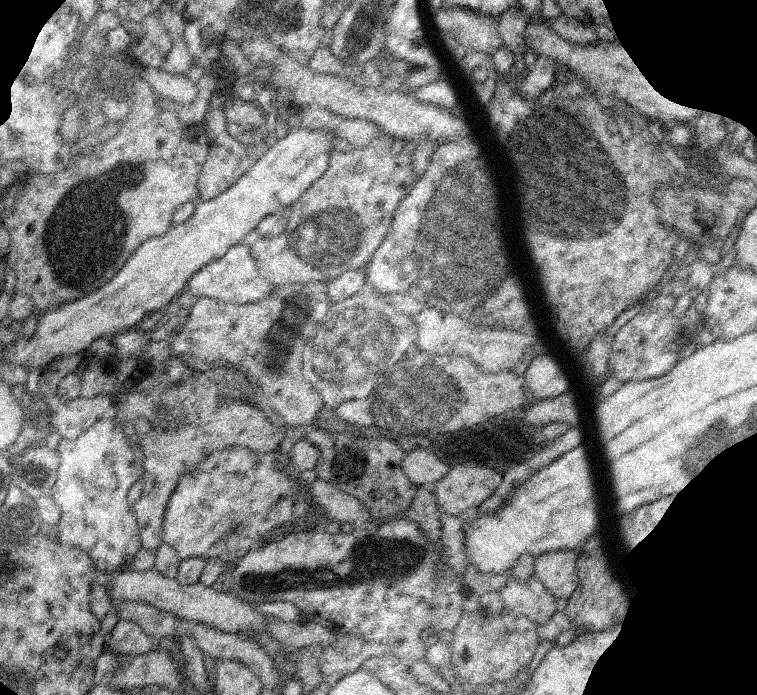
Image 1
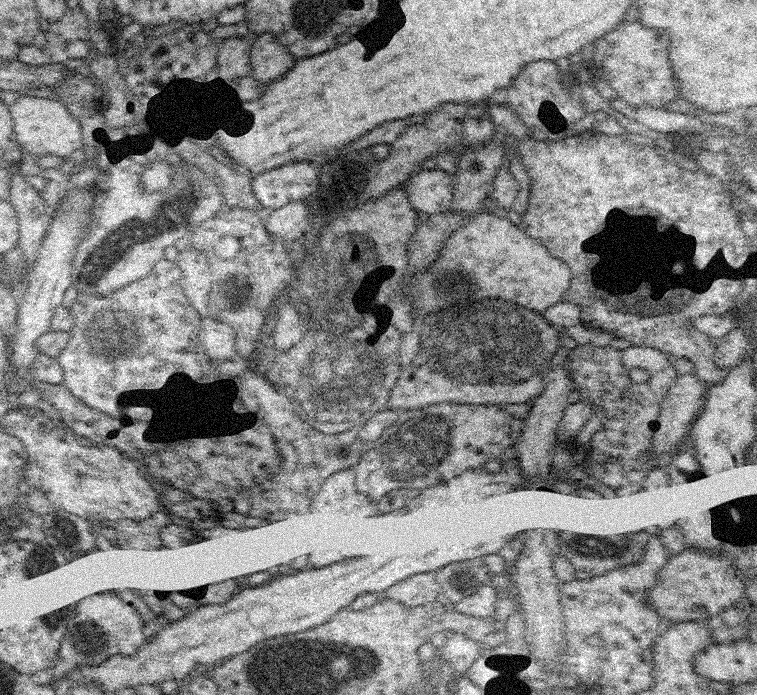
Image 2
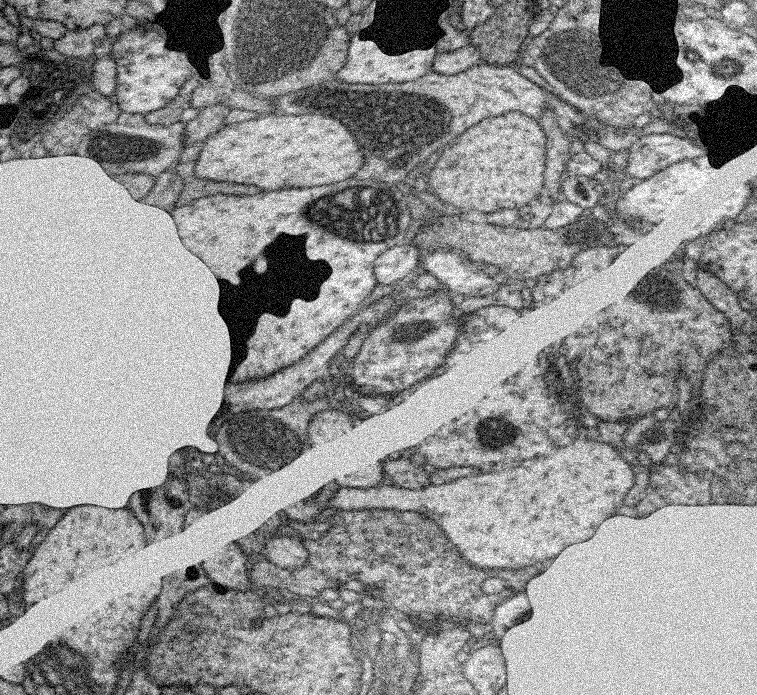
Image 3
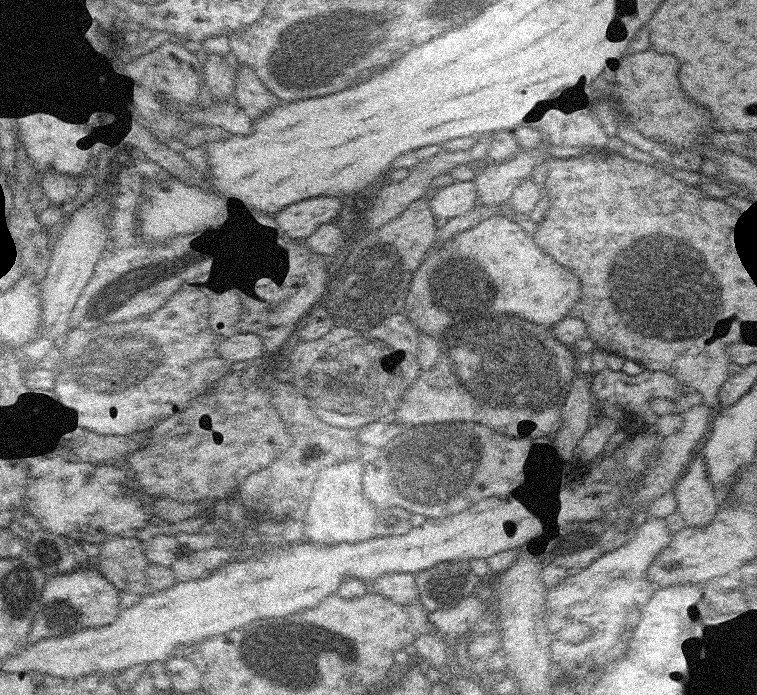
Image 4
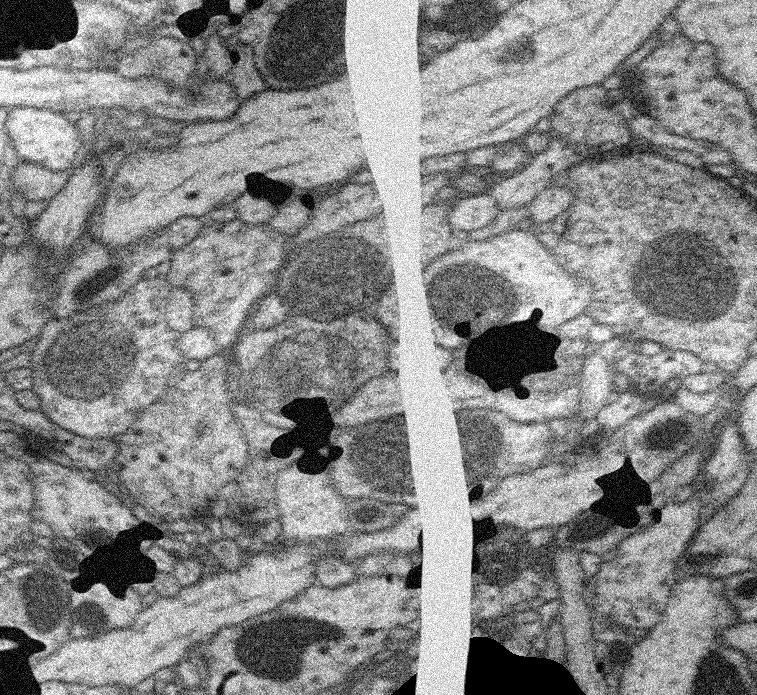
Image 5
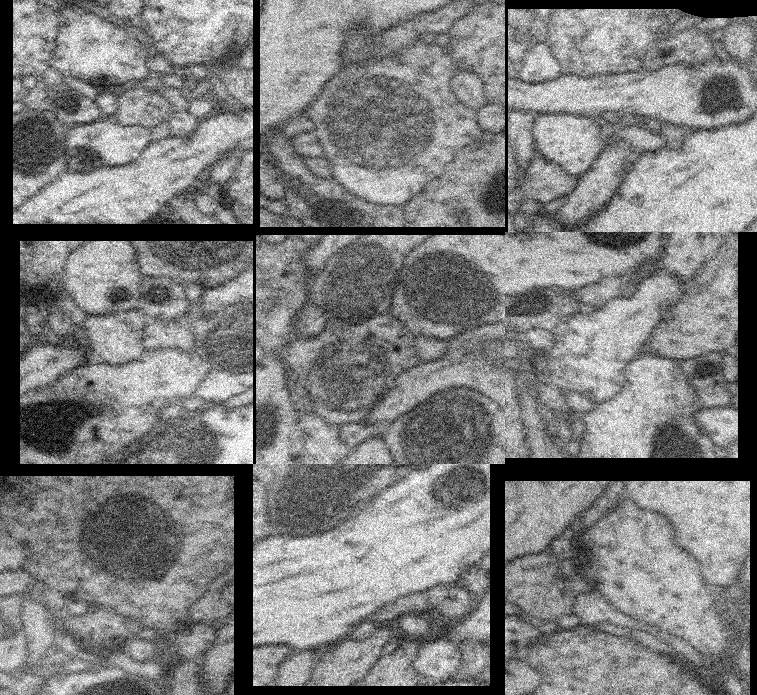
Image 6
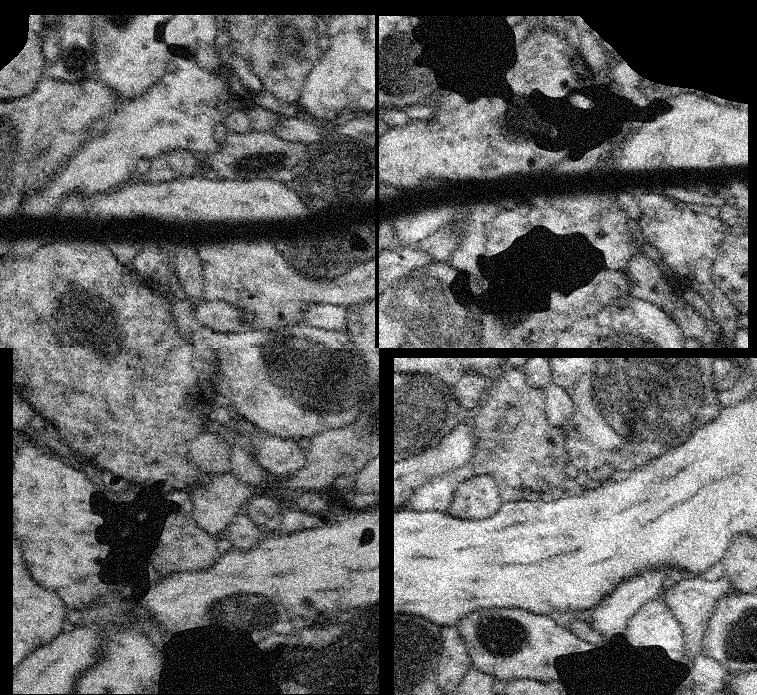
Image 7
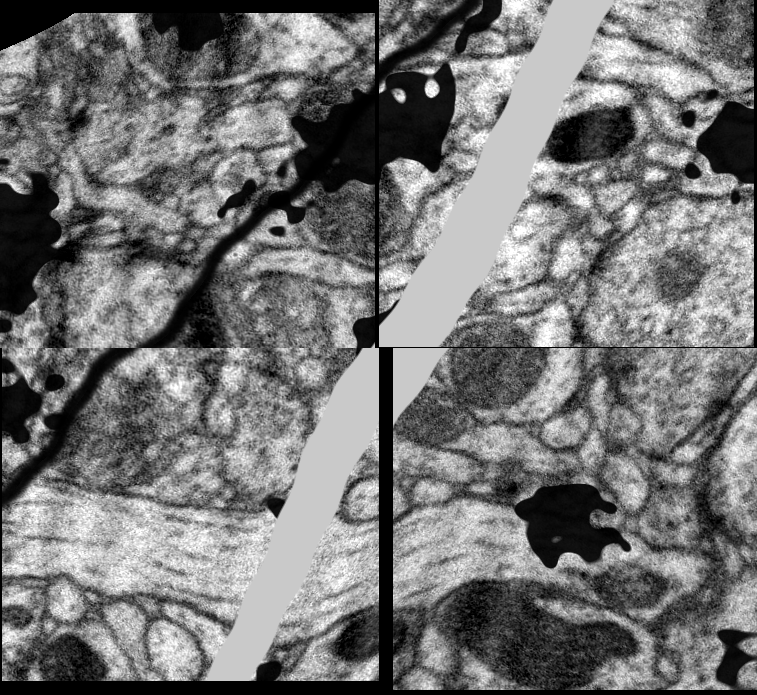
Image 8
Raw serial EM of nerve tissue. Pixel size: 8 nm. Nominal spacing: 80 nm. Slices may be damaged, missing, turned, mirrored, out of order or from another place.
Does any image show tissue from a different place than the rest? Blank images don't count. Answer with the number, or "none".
3

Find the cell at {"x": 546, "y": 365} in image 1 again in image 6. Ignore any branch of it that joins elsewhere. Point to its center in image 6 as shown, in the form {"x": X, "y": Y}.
{"x": 440, "y": 659}

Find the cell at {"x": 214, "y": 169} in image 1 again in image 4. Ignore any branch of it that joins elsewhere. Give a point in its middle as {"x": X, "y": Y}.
{"x": 402, "y": 587}

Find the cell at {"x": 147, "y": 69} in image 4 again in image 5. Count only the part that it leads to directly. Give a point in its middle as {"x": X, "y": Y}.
{"x": 175, "y": 59}

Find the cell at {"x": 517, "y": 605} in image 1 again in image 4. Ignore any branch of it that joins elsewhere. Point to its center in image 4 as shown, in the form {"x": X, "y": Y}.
{"x": 219, "y": 75}

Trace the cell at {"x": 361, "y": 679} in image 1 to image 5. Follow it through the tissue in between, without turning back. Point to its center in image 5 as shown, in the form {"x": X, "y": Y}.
{"x": 48, "y": 137}

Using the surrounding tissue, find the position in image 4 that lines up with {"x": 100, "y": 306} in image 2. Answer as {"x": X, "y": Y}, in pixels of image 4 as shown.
{"x": 104, "y": 343}

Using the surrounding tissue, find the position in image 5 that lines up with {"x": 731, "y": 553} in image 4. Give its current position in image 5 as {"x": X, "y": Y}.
{"x": 750, "y": 549}

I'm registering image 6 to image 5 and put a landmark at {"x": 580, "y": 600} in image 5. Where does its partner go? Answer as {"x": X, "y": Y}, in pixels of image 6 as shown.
{"x": 530, "y": 369}

